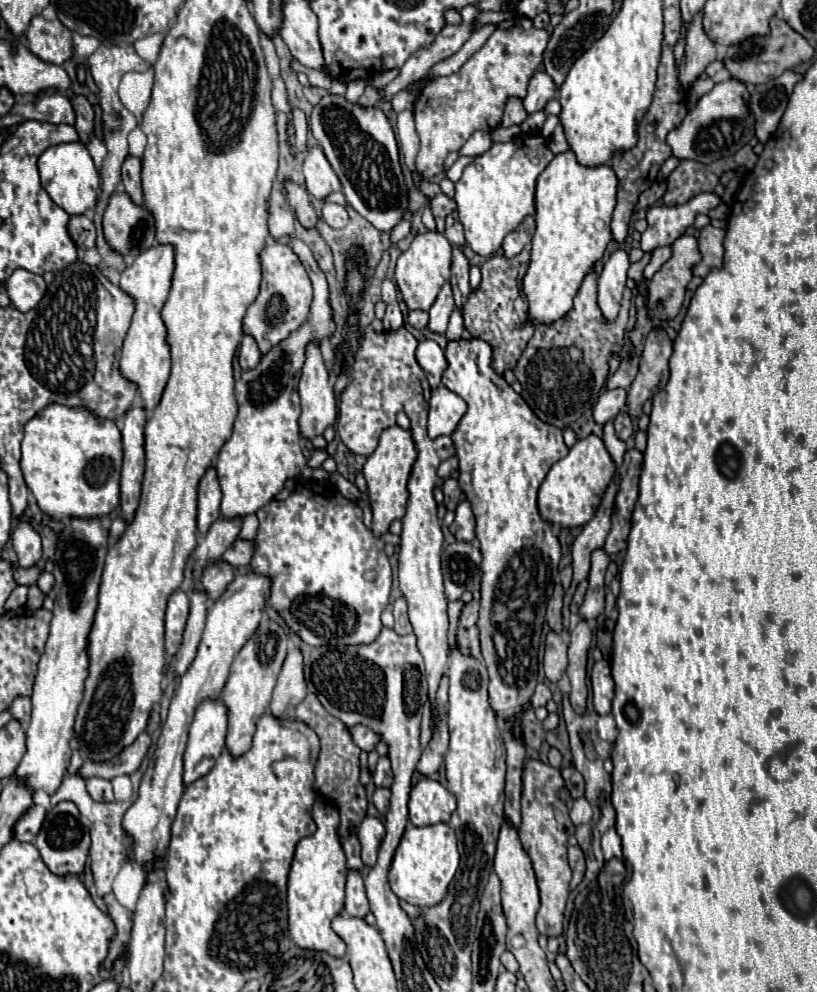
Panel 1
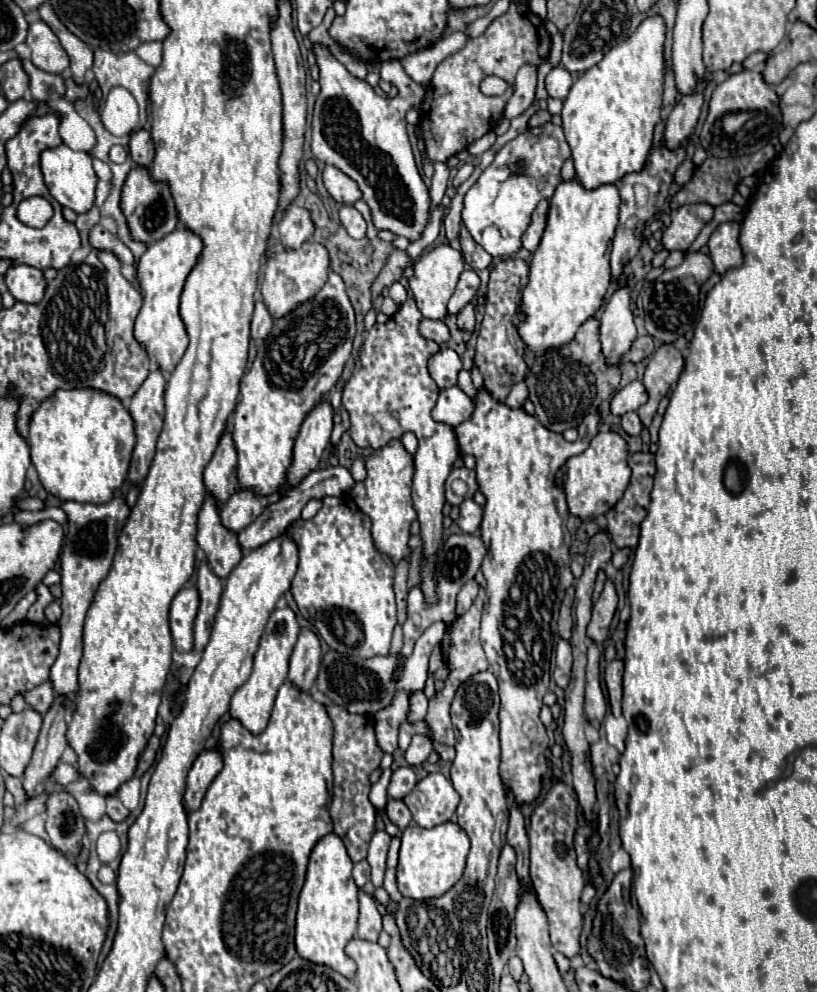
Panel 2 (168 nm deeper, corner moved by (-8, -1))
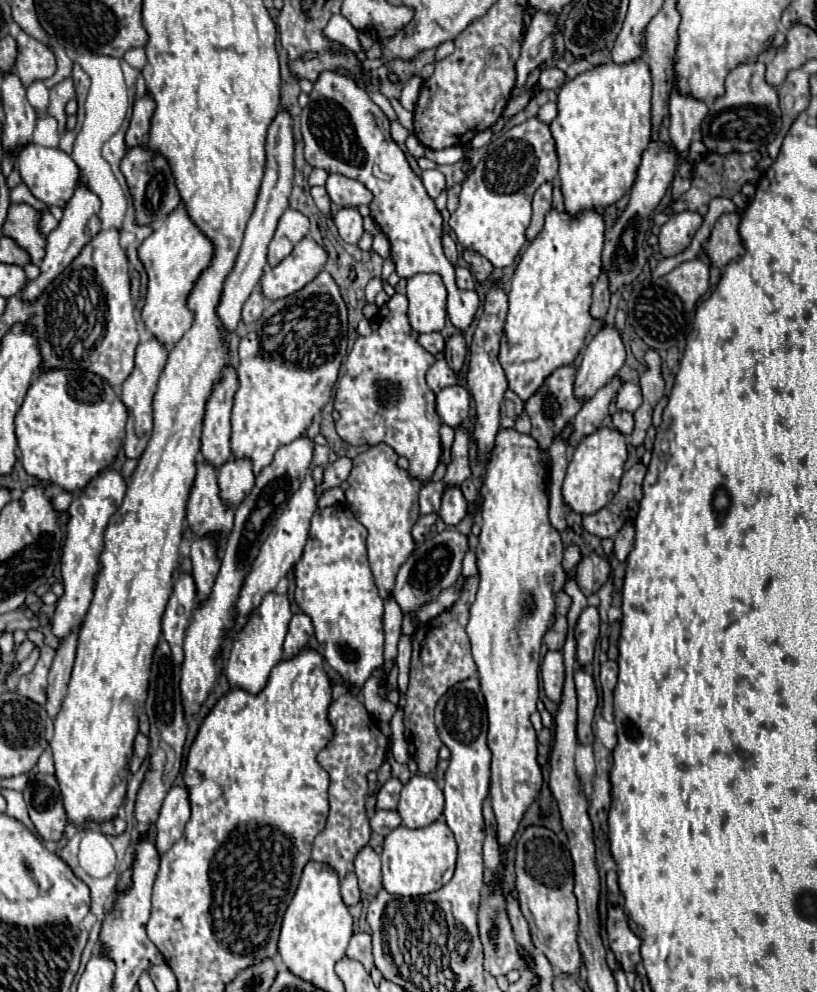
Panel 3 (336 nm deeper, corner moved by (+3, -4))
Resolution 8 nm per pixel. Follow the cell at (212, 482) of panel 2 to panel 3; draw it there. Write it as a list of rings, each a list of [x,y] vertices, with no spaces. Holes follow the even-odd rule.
[[[227,366],[223,370],[221,382],[215,384],[207,406],[205,406],[205,418],[203,418],[203,436],[201,436],[201,454],[205,462],[209,462],[213,468],[223,466],[227,460],[231,460],[231,406],[233,396],[237,390],[237,378],[235,370]]]

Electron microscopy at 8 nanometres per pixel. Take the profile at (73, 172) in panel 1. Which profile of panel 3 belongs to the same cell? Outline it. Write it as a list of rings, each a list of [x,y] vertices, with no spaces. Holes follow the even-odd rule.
[[[27,144],[19,152],[17,170],[37,200],[45,202],[47,206],[59,206],[59,208],[63,208],[71,200],[71,194],[79,186],[79,176],[81,176],[79,166],[73,162],[69,154],[65,154],[61,148],[47,148],[39,144]]]

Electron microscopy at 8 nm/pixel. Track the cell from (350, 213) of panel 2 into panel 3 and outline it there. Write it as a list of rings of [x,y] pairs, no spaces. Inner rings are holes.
[[[341,208],[335,218],[333,218],[339,236],[347,242],[347,244],[357,244],[361,234],[363,234],[363,218],[357,212],[357,208]]]

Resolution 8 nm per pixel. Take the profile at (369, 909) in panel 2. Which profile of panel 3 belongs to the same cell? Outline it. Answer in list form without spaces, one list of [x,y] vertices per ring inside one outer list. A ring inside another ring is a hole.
[[[355,932],[351,936],[347,956],[359,960],[367,970],[373,968],[373,956],[371,956],[371,934],[367,932]]]

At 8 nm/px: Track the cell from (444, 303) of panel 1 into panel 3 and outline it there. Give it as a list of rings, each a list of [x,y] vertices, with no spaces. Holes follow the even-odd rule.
[[[457,268],[455,274],[457,274],[455,282],[457,282],[459,290],[473,290],[473,278],[471,278],[471,272],[467,268]]]

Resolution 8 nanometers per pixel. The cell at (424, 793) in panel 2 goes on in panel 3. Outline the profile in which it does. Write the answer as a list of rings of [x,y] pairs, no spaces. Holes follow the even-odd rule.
[[[415,774],[401,790],[397,812],[407,828],[425,828],[443,814],[443,792],[431,776]]]

